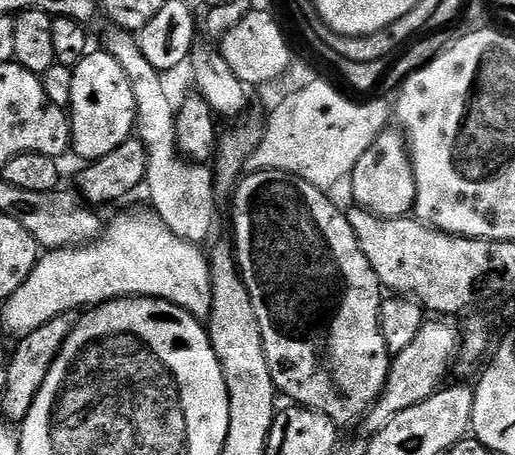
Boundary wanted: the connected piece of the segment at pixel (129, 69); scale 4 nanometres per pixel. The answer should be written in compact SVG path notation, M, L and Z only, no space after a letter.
M110 28L104 49L114 57L116 64L120 64L120 68L124 68L124 76L128 76L128 84L132 84L132 96L136 96L136 137L148 152L144 190L150 193L149 205L160 216L160 220L164 220L164 224L176 232L176 236L185 242L203 244L209 240L214 230L214 217L218 214L214 207L215 171L209 165L189 161L178 153L174 123L176 109L168 104L163 93L160 71L144 60L137 37L129 30Z

